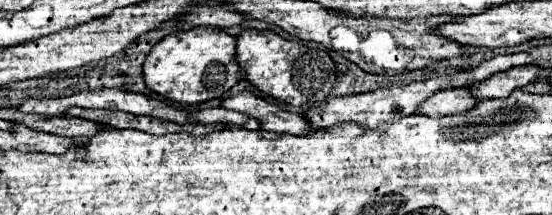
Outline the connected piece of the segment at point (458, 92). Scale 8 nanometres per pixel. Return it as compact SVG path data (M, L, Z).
M448 88L448 90L438 90L434 96L426 98L416 114L424 114L424 116L448 116L448 114L462 114L466 110L470 110L476 104L476 100L472 98L470 90L466 88Z

